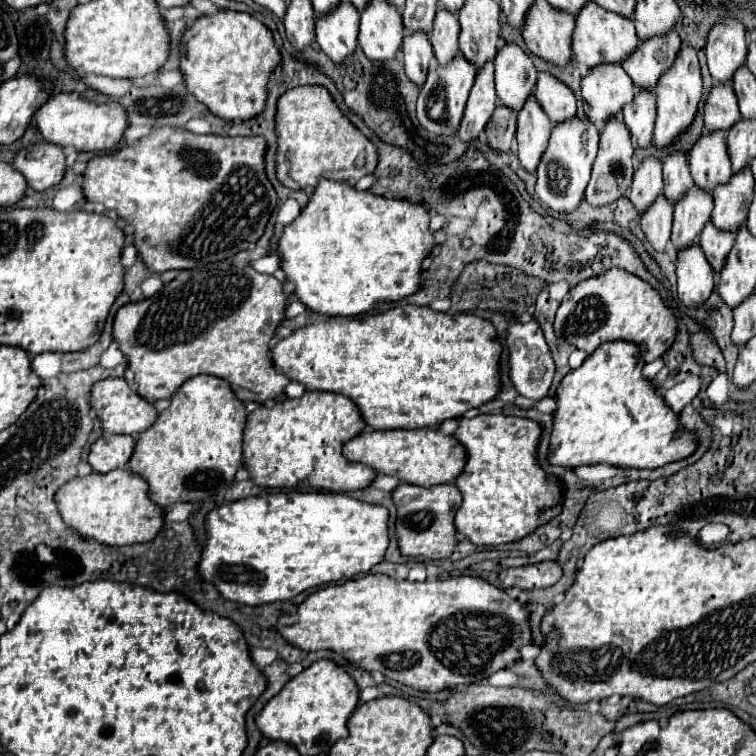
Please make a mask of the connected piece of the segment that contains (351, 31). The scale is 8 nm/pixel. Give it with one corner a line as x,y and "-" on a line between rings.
342,1
332,15
324,15
316,23
316,43
332,59
332,63
342,65
358,47
358,21
360,13

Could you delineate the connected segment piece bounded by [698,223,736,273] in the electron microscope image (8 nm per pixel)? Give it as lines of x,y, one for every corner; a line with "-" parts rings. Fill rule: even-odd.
708,223
704,227
704,231
700,233
698,245
702,247
706,261
712,265
712,269
716,273
722,271
728,251
732,251
732,247
734,247
734,239
736,239
736,235
732,235
728,231
718,231
712,223

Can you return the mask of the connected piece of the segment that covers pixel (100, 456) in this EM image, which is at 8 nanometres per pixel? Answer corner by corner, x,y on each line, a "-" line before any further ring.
102,435
96,439
88,453
88,463
92,471
108,473
112,469
124,467
134,451
134,439
130,435

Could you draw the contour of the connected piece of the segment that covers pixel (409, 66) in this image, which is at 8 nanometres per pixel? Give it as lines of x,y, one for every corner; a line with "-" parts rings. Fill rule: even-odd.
414,33
414,35
404,37
404,45
402,45
404,71
406,71
408,79
412,79
412,83
416,83
418,87
422,87
422,83
428,75
432,57
434,57
432,45
428,43
426,35

